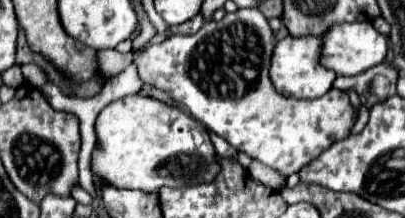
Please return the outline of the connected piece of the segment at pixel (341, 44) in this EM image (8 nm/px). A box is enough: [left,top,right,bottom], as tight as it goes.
[320,22,388,76]

